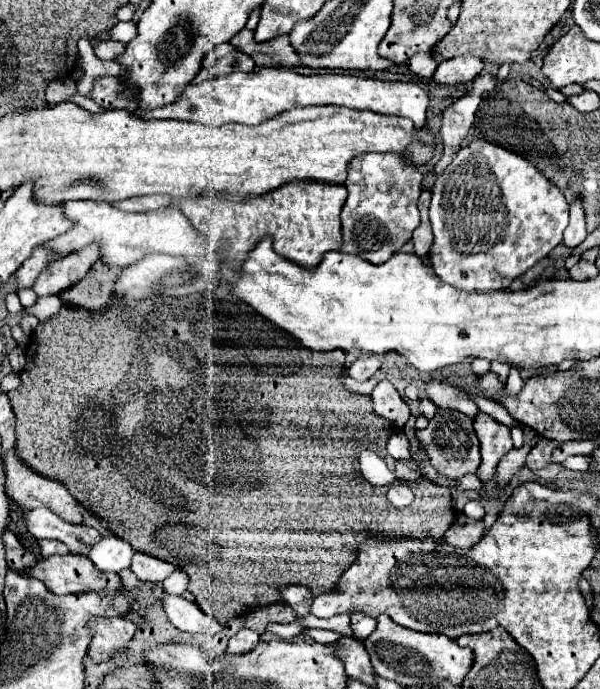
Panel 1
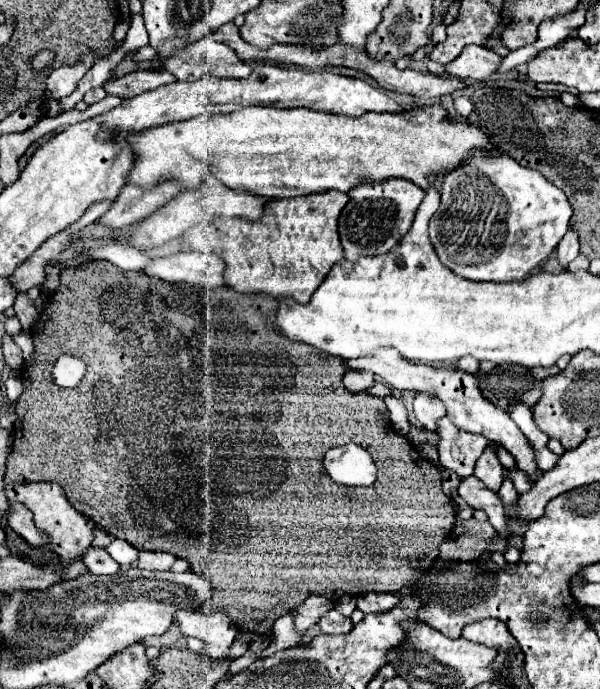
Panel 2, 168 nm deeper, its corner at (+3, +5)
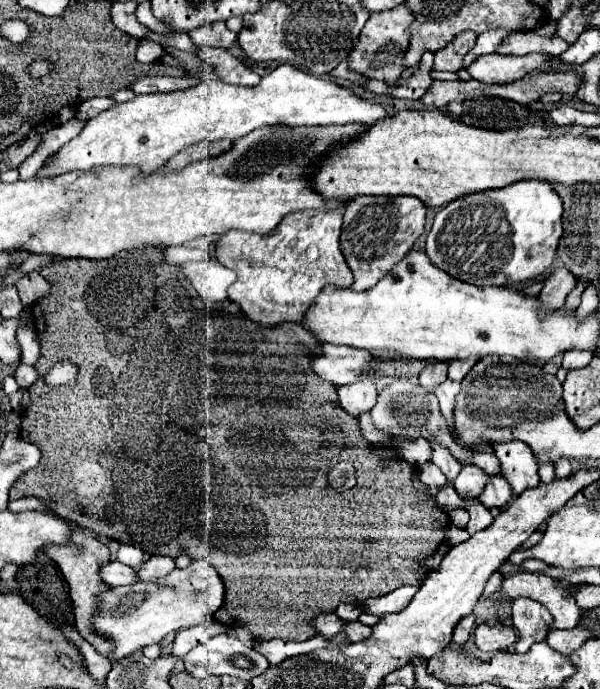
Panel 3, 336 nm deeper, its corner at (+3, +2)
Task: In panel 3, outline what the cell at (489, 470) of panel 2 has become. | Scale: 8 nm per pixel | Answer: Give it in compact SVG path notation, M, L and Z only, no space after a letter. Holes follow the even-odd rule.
M492 477L492 483L488 483L488 487L484 489L484 493L480 495L482 503L486 507L498 507L498 509L504 509L508 505L512 497L512 491L508 487L508 483L504 483L504 477Z

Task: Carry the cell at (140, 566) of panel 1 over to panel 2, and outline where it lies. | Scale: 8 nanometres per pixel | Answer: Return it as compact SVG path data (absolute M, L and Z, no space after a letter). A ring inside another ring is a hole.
M140 552L138 558L138 568L142 570L170 570L172 564L176 562L174 554L166 554L166 552Z

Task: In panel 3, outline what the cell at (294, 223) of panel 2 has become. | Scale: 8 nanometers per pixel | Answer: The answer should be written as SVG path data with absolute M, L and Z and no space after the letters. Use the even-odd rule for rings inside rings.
M344 207L336 211L296 211L270 235L248 231L228 231L216 247L216 259L224 267L236 271L238 279L228 289L230 301L238 303L244 315L260 327L276 327L280 323L302 323L306 311L326 285L350 287L352 271L340 251Z

